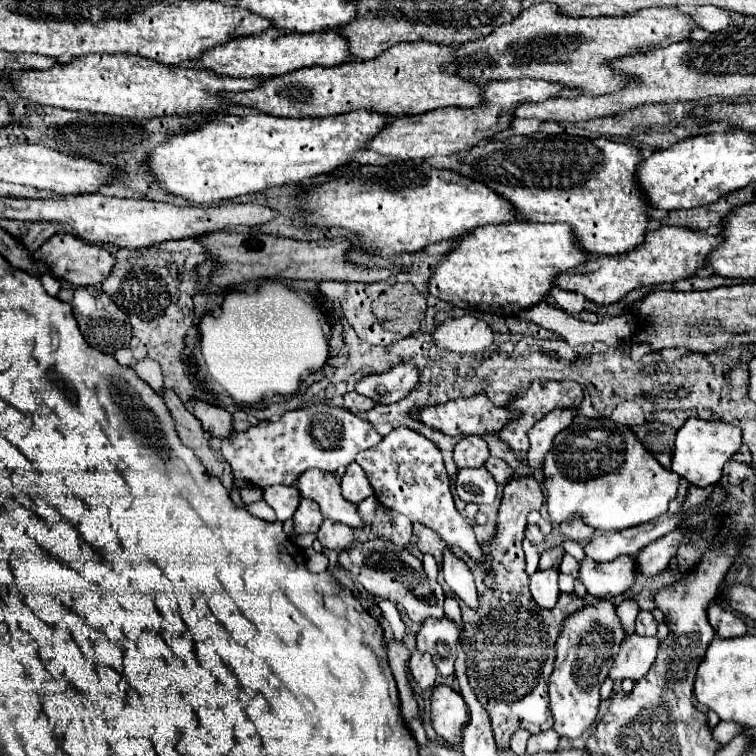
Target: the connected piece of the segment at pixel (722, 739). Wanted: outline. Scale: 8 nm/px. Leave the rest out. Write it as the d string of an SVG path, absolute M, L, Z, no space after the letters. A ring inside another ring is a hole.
M719 721L719 725L713 727L713 739L715 739L719 745L725 745L725 743L729 743L735 735L739 735L741 731L743 731L743 727L739 727L737 723Z

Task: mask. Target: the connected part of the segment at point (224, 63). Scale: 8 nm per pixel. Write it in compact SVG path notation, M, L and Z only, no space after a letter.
M271 27L263 33L237 37L221 47L209 49L201 59L197 59L197 65L199 69L213 71L217 75L229 75L241 79L267 79L267 77L279 77L291 73L301 67L313 67L313 65L333 67L345 61L351 61L347 51L347 41L341 37L341 33L333 29L317 31L317 33L285 33L281 29Z

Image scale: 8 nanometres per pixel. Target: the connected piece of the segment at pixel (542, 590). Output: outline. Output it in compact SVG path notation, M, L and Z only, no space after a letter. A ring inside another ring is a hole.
M557 567L549 571L535 571L531 575L531 595L545 609L551 609L557 603L557 597L561 593L557 587L557 579L559 579Z

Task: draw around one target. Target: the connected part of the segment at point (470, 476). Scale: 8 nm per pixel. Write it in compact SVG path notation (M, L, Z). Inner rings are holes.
M485 467L459 469L455 477L455 489L461 501L475 505L489 505L495 501L497 495L497 483Z

